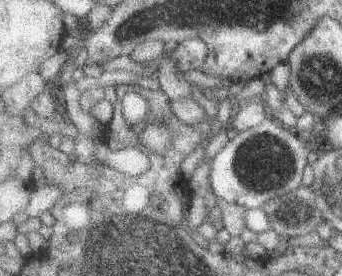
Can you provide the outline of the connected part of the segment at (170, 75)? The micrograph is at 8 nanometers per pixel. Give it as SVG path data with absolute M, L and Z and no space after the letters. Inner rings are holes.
M158 55L161 61L159 69L159 82L161 89L167 92L172 101L181 101L181 98L192 97L193 84L185 77L171 55Z

